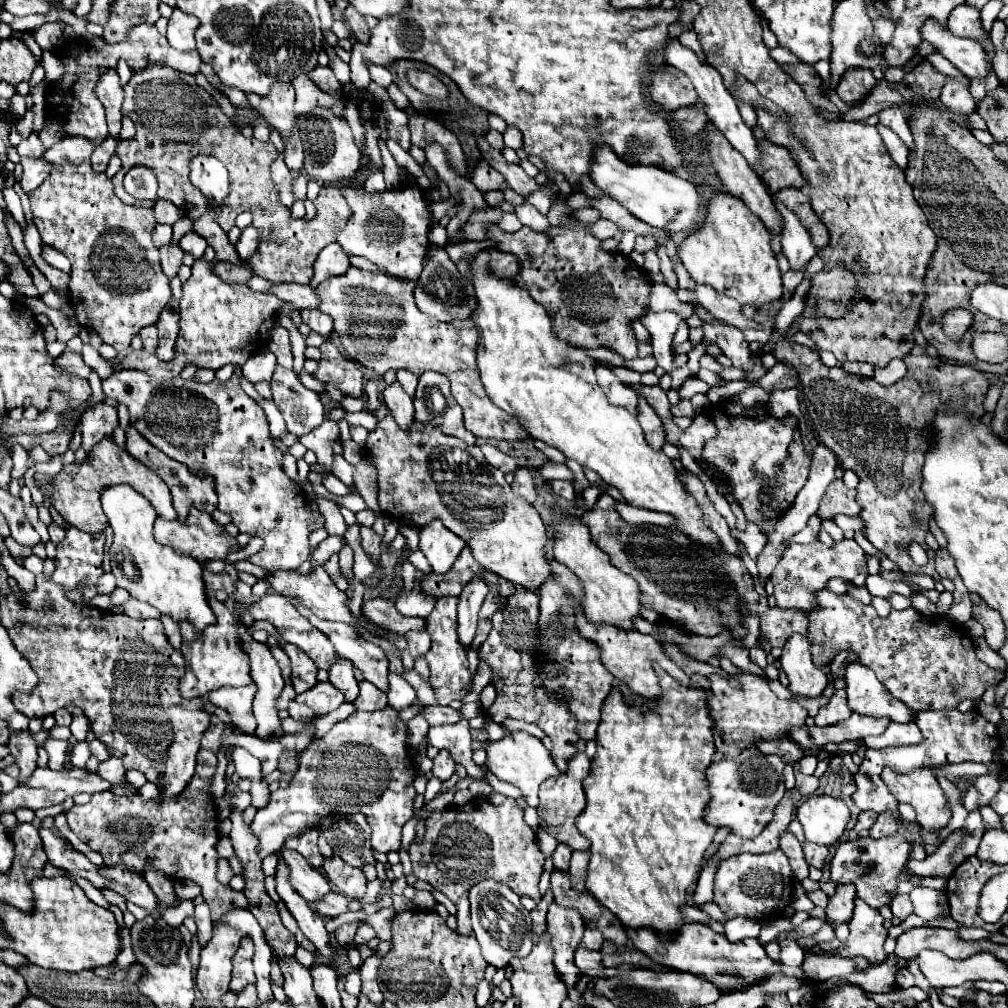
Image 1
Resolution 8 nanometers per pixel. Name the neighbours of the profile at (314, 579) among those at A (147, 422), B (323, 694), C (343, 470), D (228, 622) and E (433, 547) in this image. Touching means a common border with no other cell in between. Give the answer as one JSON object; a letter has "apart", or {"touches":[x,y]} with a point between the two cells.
{"A":{"touches":[282,569]},"B":"apart","C":"apart","D":"apart","E":"apart"}

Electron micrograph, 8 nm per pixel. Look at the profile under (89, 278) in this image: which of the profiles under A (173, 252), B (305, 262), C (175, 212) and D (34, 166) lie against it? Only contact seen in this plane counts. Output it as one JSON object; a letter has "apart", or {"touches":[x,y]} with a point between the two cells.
{"A":{"touches":[161,265]},"B":{"touches":[118,196]},"C":{"touches":[154,215]},"D":{"touches":[47,175]}}

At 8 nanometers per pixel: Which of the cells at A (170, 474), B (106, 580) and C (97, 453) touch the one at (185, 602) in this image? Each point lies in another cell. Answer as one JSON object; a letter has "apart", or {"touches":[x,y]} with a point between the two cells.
{"A":"apart","B":{"touches":[115,578]},"C":{"touches":[129,486]}}

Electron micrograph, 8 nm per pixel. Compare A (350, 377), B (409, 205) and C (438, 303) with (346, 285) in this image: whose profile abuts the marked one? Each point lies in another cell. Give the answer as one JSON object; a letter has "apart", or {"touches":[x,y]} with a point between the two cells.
{"A":{"touches":[350,357]},"B":{"touches":[393,275]},"C":{"touches":[430,314]}}

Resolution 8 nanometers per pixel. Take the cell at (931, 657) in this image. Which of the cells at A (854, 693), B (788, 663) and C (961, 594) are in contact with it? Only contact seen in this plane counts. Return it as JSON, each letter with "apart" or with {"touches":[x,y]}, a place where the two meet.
{"A":{"touches":[885,686]},"B":{"touches":[811,653]},"C":{"touches":[953,621]}}

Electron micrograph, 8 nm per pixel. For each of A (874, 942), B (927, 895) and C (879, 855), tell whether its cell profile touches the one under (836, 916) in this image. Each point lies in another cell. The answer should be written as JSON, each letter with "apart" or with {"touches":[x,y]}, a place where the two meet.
{"A":{"touches":[852,910]},"B":"apart","C":{"touches":[854,887]}}

